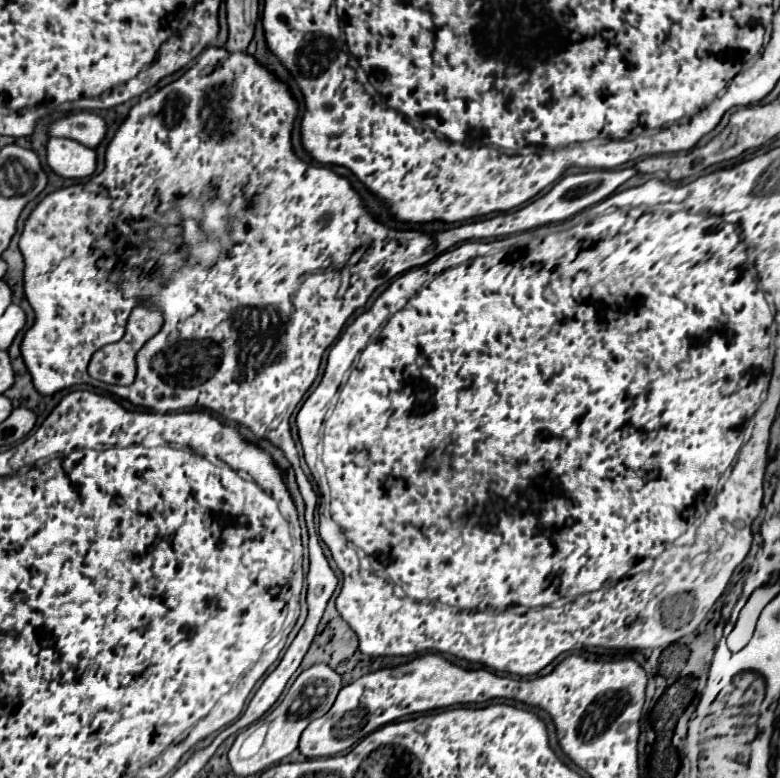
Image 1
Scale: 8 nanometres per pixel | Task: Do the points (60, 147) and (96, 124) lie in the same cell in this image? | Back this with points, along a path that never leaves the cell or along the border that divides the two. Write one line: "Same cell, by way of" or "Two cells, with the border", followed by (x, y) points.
Two cells, with the border (50, 137), (69, 138), (70, 140), (76, 140), (76, 142), (84, 144), (84, 146), (88, 146), (88, 148), (95, 149)

